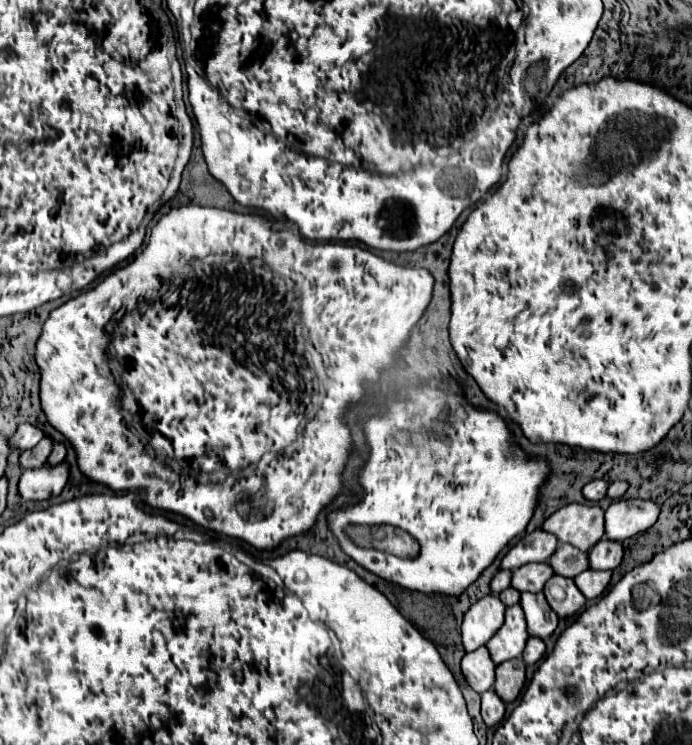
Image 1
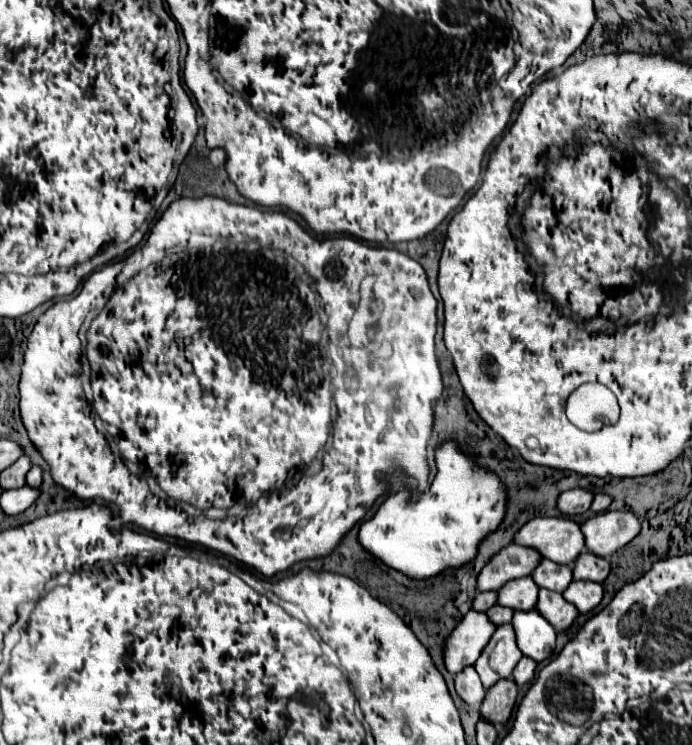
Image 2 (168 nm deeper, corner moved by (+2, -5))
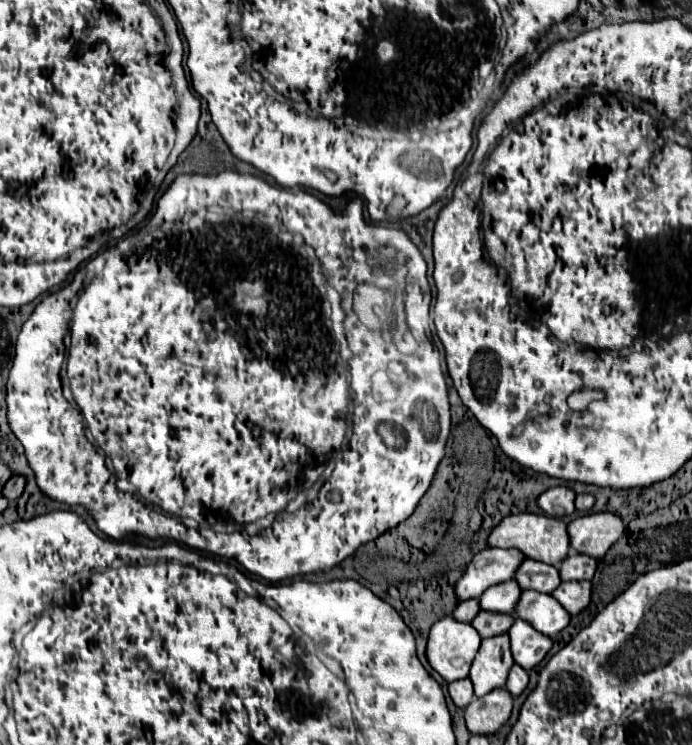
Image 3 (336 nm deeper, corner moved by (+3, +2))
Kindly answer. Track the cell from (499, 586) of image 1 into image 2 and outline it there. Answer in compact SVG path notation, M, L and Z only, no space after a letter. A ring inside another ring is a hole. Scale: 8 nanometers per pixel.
M488 591L488 593L478 593L472 601L472 609L476 611L488 611L492 605L496 603L496 593L494 591Z

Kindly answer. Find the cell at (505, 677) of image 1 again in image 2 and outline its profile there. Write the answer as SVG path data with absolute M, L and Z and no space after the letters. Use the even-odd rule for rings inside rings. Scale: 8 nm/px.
M504 679L504 681L498 681L496 685L492 685L492 689L486 691L486 697L480 707L482 719L492 725L506 723L512 715L516 695L518 695L518 687L510 679Z

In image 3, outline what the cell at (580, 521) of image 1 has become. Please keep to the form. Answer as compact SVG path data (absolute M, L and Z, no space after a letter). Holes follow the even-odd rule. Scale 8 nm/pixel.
M511 514L501 520L501 524L491 532L489 536L489 546L497 548L519 548L527 558L559 566L563 558L567 558L567 552L571 548L571 538L567 538L567 524L559 518L543 516L543 514Z

